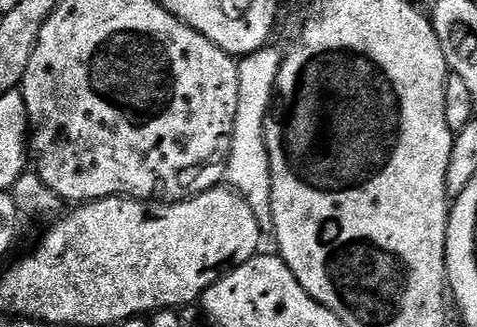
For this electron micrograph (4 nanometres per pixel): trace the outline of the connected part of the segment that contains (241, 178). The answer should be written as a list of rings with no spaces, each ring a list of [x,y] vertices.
[[[271,44],[263,50],[257,50],[254,54],[245,55],[238,62],[238,75],[240,76],[240,100],[236,100],[236,124],[232,132],[232,144],[230,155],[226,161],[225,181],[229,189],[234,190],[244,199],[252,212],[256,212],[256,220],[263,228],[273,227],[272,220],[272,172],[268,160],[268,148],[266,147],[266,120],[270,117],[272,103],[274,101],[274,85],[278,79],[278,73],[282,67],[283,51]]]

